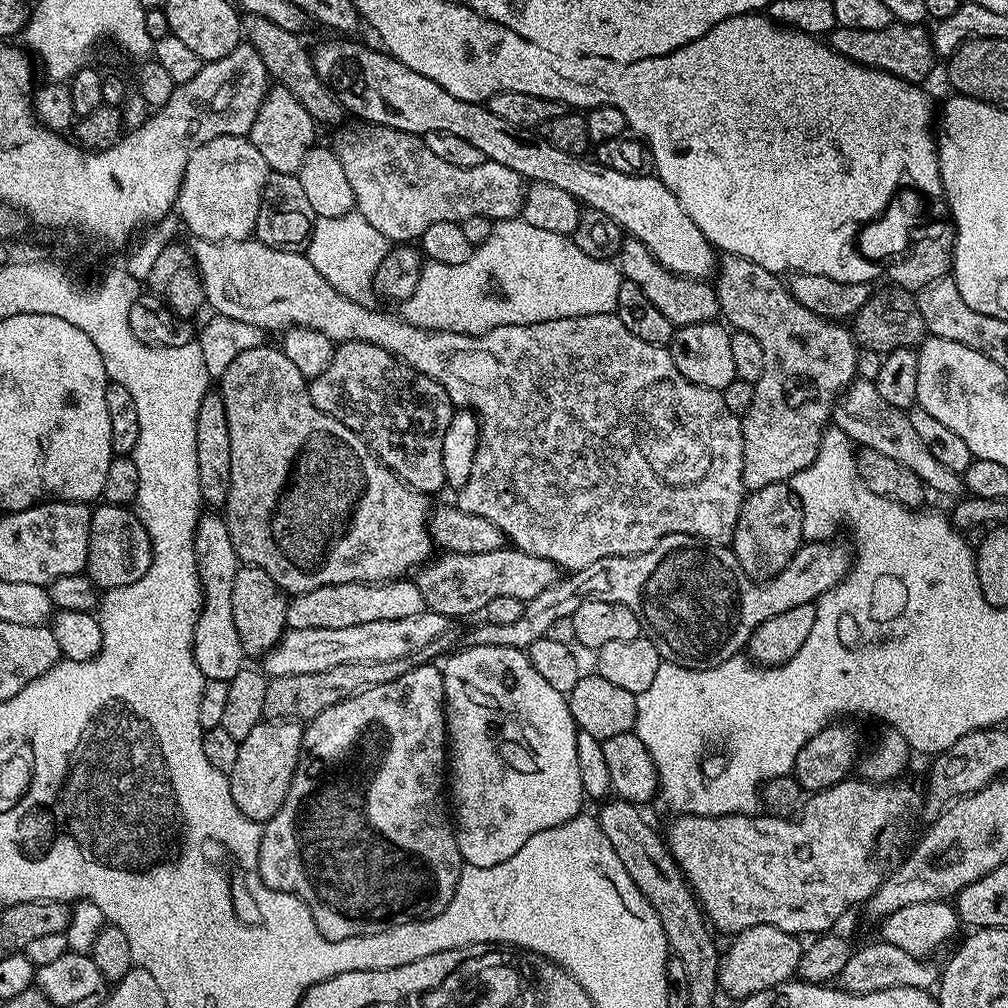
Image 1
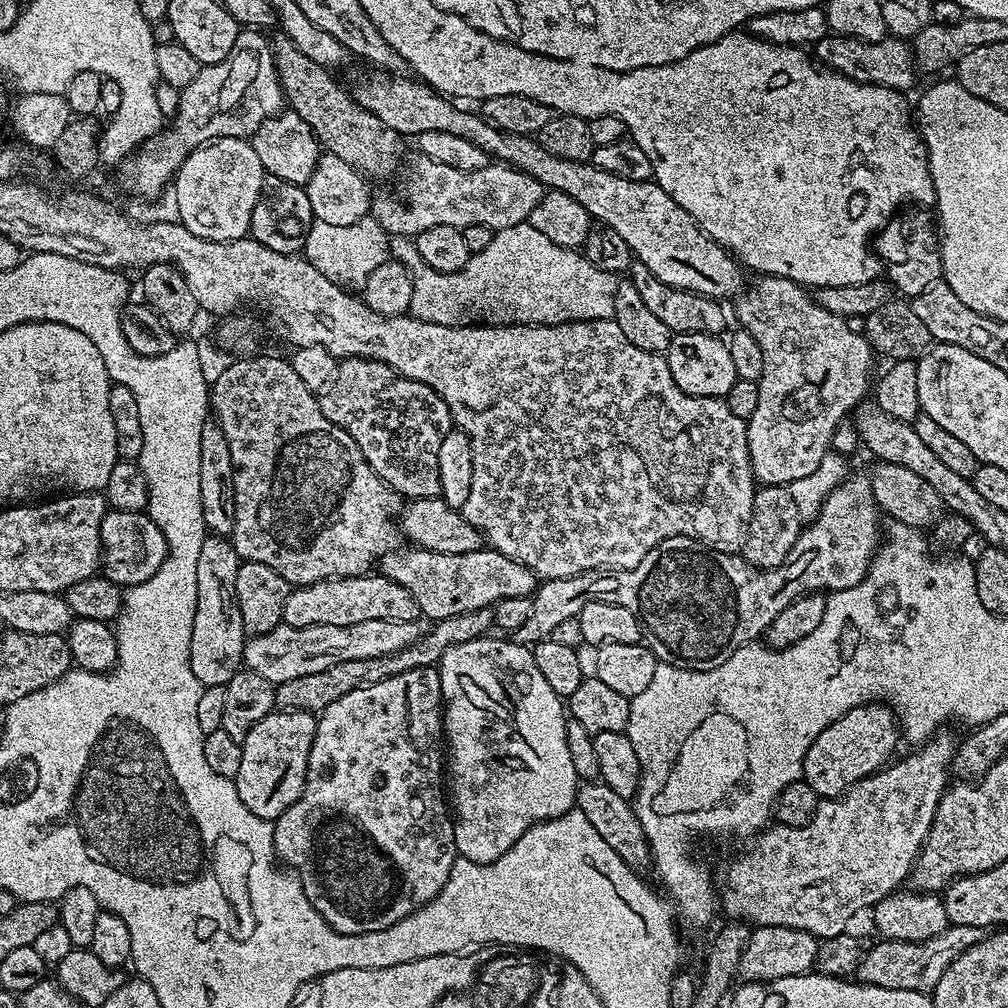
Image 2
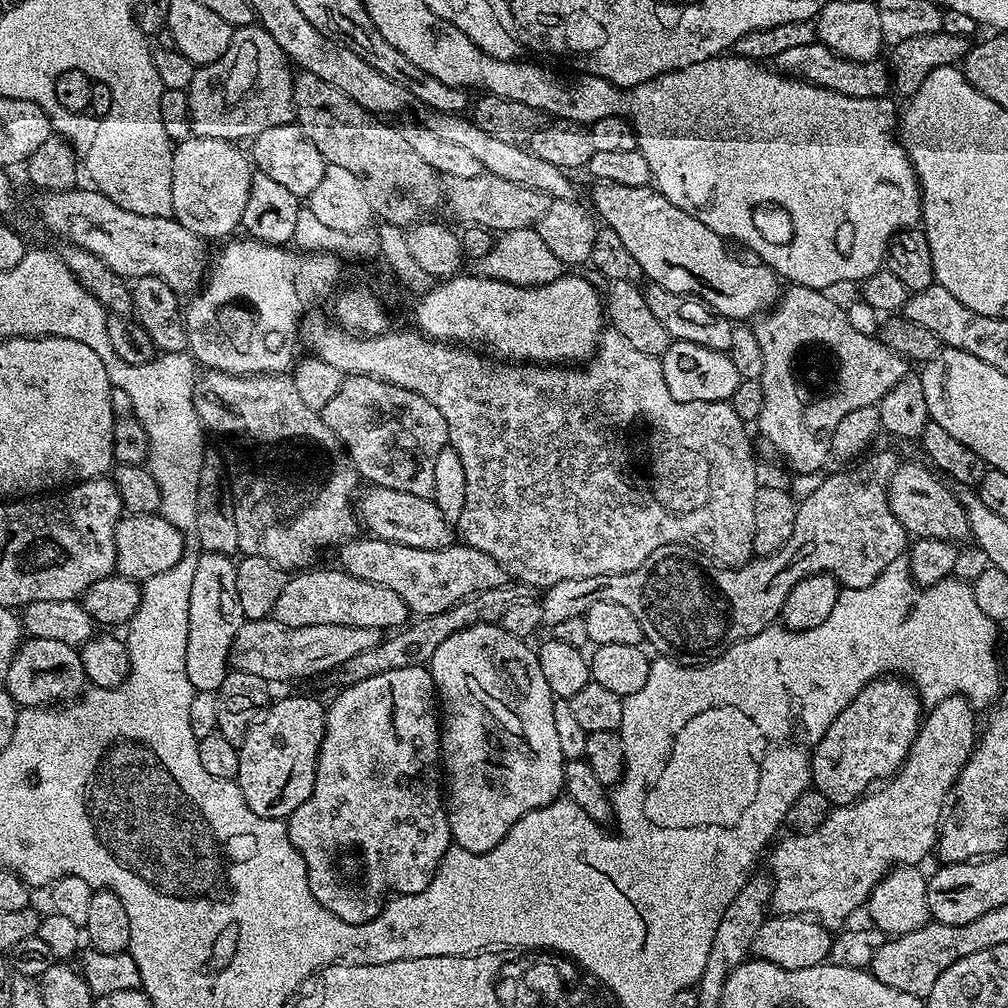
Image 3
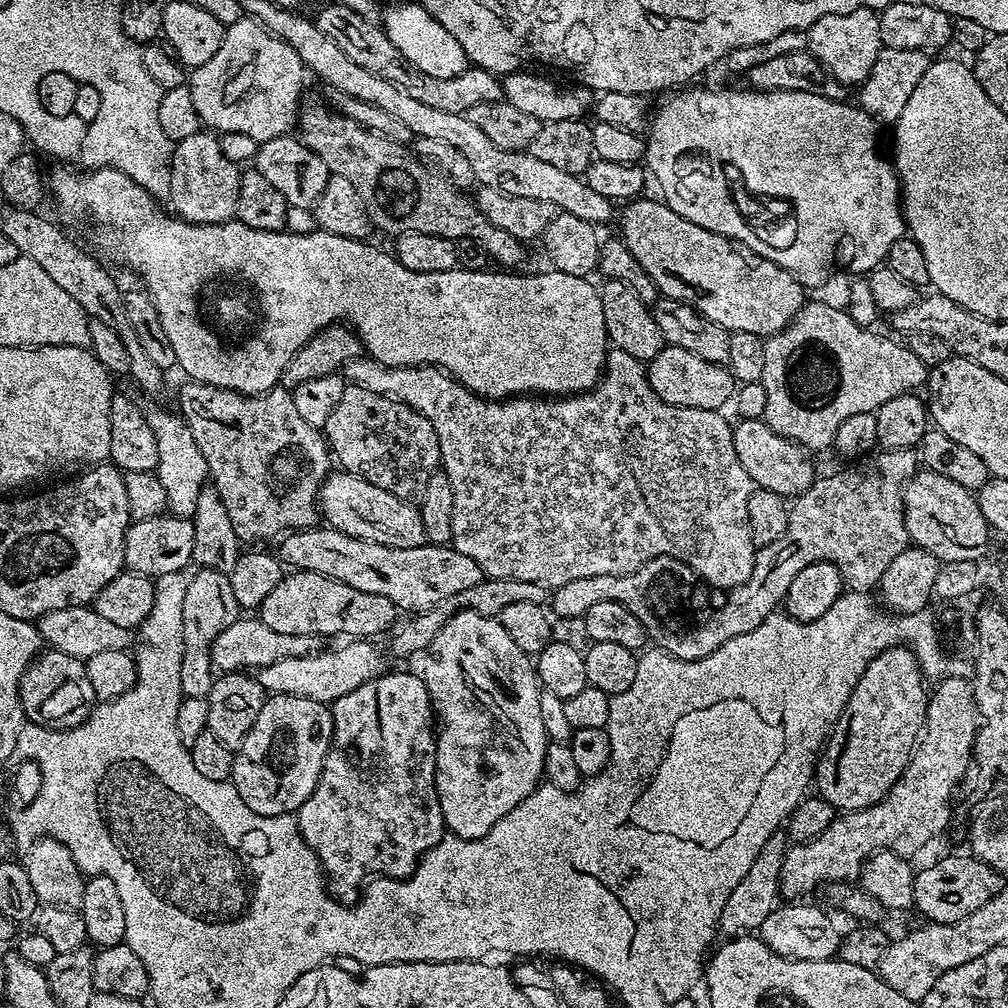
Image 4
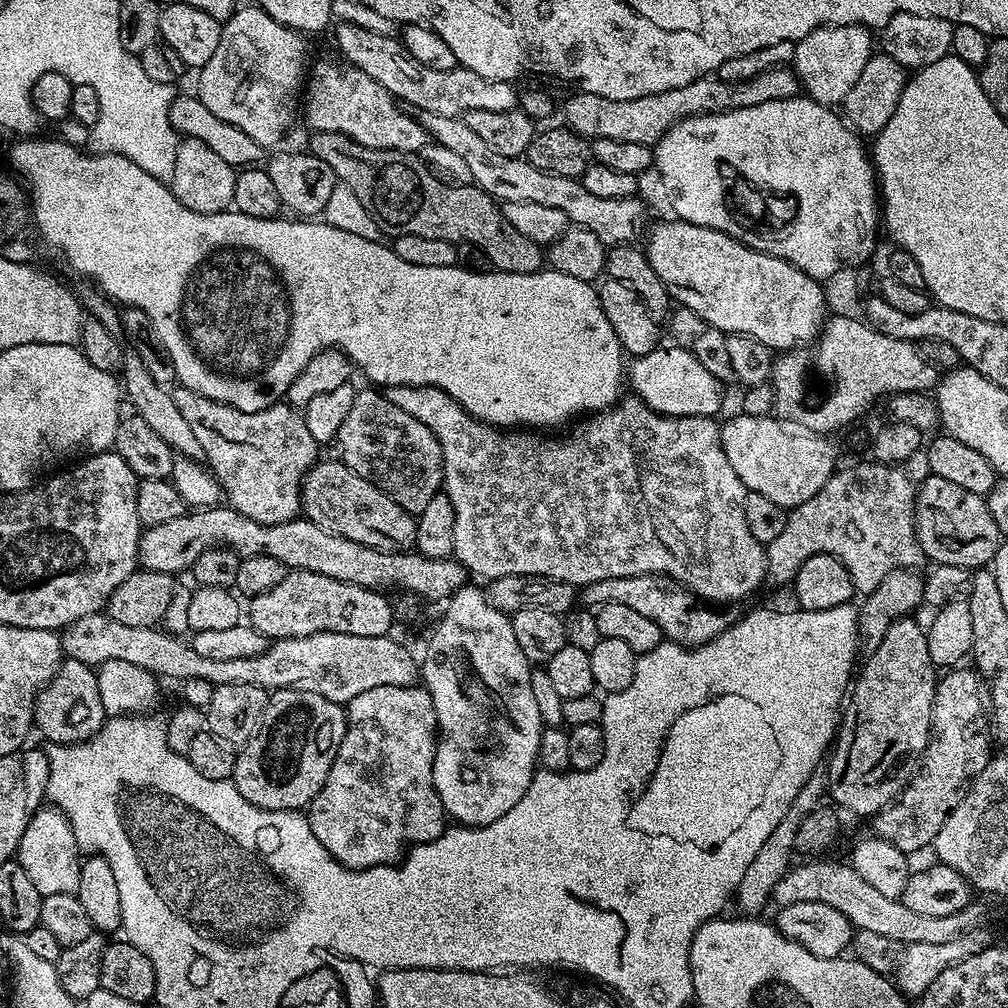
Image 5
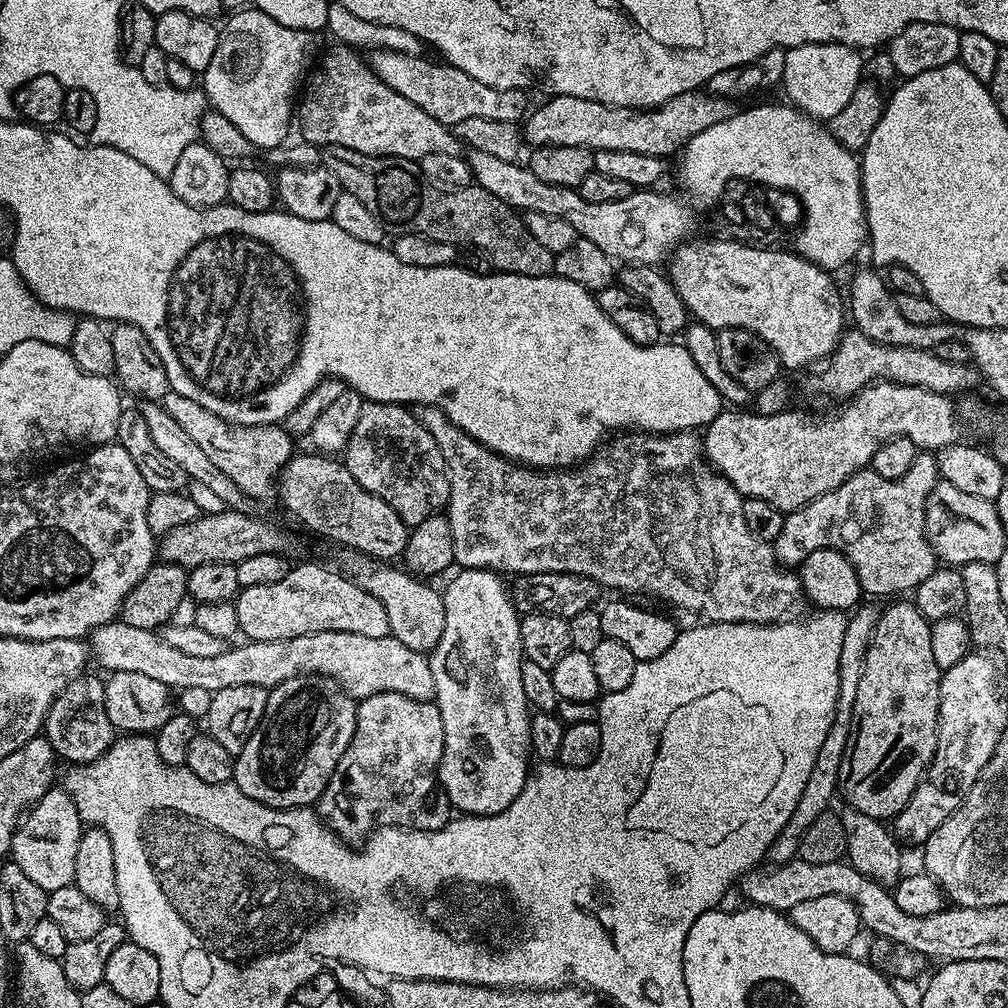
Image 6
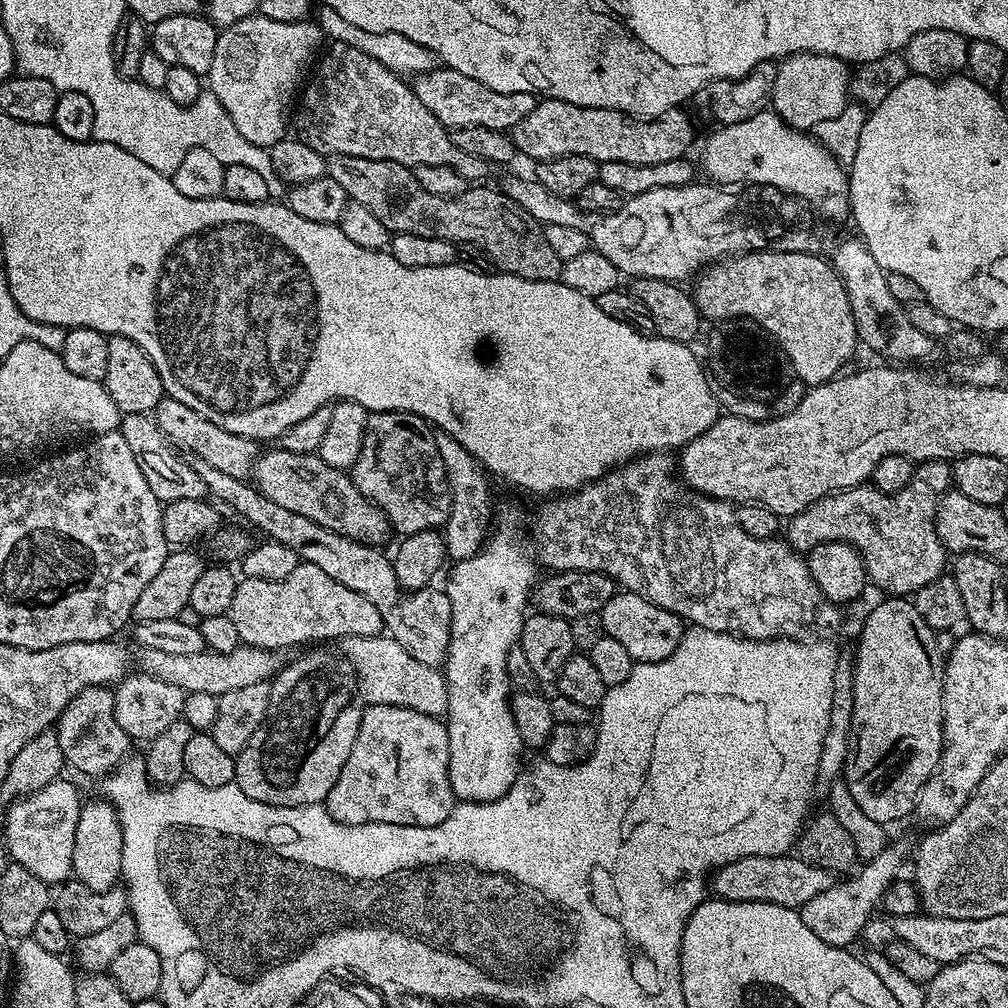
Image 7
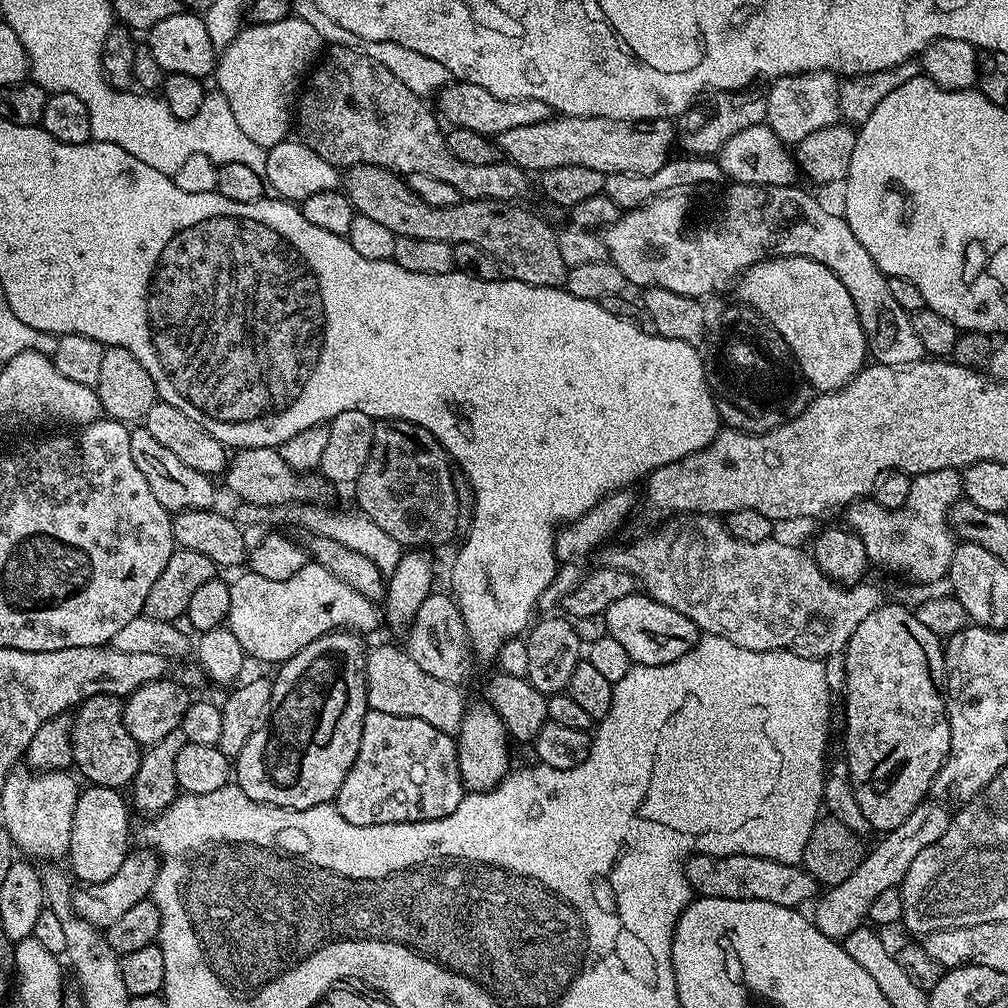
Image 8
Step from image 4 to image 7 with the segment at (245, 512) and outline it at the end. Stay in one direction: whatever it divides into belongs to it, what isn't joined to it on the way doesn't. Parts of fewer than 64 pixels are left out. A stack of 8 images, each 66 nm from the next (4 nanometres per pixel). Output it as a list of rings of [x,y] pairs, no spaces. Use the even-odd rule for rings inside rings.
[[[166,394],[158,402],[154,419],[164,437],[176,446],[184,443],[192,451],[193,457],[208,462],[210,466],[214,466],[215,469],[225,474],[233,475],[236,479],[244,480],[251,477],[258,455],[257,441],[248,440],[238,434],[230,434],[226,430],[214,426],[214,422],[210,422],[210,418],[202,418],[202,414],[190,410],[190,406],[182,406],[182,402],[178,402]]]

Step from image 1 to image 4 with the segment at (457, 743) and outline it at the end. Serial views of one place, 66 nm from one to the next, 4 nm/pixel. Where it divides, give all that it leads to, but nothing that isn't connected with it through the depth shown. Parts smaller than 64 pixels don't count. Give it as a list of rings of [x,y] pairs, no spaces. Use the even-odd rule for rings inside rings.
[[[469,610],[459,612],[448,619],[446,626],[442,626],[442,630],[438,630],[438,638],[434,638],[434,642],[430,642],[427,652],[423,653],[423,660],[424,685],[432,699],[432,707],[438,717],[439,727],[440,724],[444,727],[442,730],[439,729],[436,737],[436,789],[438,790],[438,802],[442,806],[444,827],[451,835],[463,840],[477,840],[483,836],[490,836],[496,823],[502,818],[506,818],[506,814],[510,814],[510,810],[514,810],[514,806],[518,806],[518,802],[522,802],[531,792],[536,791],[546,776],[544,763],[550,741],[546,734],[546,726],[542,724],[542,702],[540,701],[542,689],[540,679],[536,676],[533,657],[527,652],[518,650],[518,646],[514,646],[514,638],[510,638],[510,634],[506,634],[499,619]]]

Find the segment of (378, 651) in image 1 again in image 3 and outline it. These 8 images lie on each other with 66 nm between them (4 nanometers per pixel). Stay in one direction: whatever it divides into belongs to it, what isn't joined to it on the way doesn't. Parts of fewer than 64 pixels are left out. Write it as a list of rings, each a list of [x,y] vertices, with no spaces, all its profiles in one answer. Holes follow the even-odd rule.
[[[269,618],[267,620],[245,620],[244,625],[238,630],[238,634],[234,634],[234,642],[232,643],[232,649],[228,655],[228,663],[235,671],[245,672],[246,674],[258,674],[258,678],[269,682],[275,682],[275,680],[292,680],[295,676],[314,676],[318,672],[331,673],[333,670],[340,667],[342,662],[346,662],[346,658],[354,658],[354,654],[362,654],[362,650],[370,650],[374,646],[378,646],[382,639],[381,629],[367,628],[366,626],[286,626],[285,624],[279,624],[276,619]]]

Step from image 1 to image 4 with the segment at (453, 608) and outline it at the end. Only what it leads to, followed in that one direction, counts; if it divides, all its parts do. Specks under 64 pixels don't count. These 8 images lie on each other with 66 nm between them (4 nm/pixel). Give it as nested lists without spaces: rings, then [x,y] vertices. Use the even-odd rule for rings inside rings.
[[[327,526],[289,532],[279,544],[278,556],[285,565],[334,578],[346,586],[354,586],[354,590],[382,594],[382,598],[390,598],[401,613],[408,612],[404,614],[419,614],[436,608],[438,602],[446,602],[446,598],[454,598],[454,594],[462,594],[462,590],[470,590],[470,586],[478,586],[478,582],[485,579],[483,569],[474,558],[443,544],[425,542],[413,548],[382,546]]]

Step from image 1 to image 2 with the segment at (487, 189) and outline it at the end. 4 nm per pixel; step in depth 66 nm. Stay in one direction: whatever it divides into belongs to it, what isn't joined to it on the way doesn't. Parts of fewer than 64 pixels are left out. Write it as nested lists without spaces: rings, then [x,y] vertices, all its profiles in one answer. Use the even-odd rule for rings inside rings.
[[[417,155],[408,168],[408,189],[404,200],[396,196],[380,196],[371,201],[371,215],[383,226],[389,236],[402,235],[415,238],[430,226],[490,226],[493,230],[518,226],[542,202],[545,187],[533,176],[499,162],[489,163],[482,170],[454,170],[430,158]]]

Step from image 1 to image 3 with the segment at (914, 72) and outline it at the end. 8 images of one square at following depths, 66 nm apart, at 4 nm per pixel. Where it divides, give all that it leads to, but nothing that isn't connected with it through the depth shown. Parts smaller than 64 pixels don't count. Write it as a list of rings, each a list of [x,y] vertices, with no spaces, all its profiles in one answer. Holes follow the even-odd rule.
[[[822,43],[810,46],[793,46],[790,50],[782,50],[782,54],[772,57],[770,64],[781,76],[795,76],[797,80],[809,80],[828,90],[834,90],[847,96],[883,97],[890,88],[890,68],[883,59],[848,60],[838,55],[830,46]]]

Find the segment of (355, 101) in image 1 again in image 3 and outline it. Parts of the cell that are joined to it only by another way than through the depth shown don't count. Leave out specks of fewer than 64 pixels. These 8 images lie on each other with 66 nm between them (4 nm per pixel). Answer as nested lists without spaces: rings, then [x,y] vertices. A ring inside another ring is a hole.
[[[605,180],[591,186],[595,215],[622,238],[626,250],[634,254],[634,262],[651,283],[666,286],[674,294],[696,296],[733,322],[751,321],[780,299],[781,277],[767,264],[743,264],[731,256],[724,237],[710,230],[710,226],[702,226],[686,210],[678,210],[655,187],[618,186]]]

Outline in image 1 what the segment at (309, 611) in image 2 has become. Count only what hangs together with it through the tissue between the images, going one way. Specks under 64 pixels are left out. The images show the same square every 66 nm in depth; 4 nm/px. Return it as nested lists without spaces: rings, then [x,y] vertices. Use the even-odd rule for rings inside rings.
[[[401,578],[383,584],[339,584],[297,592],[288,601],[286,622],[288,628],[298,630],[342,630],[342,626],[362,626],[362,622],[410,618],[410,614],[422,611],[424,599],[415,579]]]

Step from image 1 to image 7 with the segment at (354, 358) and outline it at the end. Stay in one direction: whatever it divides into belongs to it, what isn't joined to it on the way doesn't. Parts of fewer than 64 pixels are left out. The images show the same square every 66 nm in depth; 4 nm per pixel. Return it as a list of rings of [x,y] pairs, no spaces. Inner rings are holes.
[[[374,412],[366,422],[358,462],[350,469],[354,486],[386,514],[391,531],[401,537],[431,528],[440,530],[448,522],[452,491],[438,454],[436,432],[427,420],[412,412]]]

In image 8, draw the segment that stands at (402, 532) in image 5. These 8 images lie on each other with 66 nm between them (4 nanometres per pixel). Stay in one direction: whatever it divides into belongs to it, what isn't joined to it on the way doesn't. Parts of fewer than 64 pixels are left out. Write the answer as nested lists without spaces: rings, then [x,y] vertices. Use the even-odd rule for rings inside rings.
[[[242,448],[231,453],[226,471],[222,479],[228,488],[245,504],[258,507],[274,507],[277,504],[315,501],[325,498],[326,481],[319,474],[301,474],[295,472],[284,461],[282,454],[274,448]]]

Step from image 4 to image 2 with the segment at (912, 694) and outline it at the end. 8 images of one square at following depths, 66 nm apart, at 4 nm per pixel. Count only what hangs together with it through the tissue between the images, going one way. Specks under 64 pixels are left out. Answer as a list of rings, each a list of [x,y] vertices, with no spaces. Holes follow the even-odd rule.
[[[883,702],[859,704],[854,710],[842,714],[806,750],[803,779],[821,798],[842,796],[850,786],[862,778],[873,776],[893,759],[896,739],[901,739],[896,713]]]

